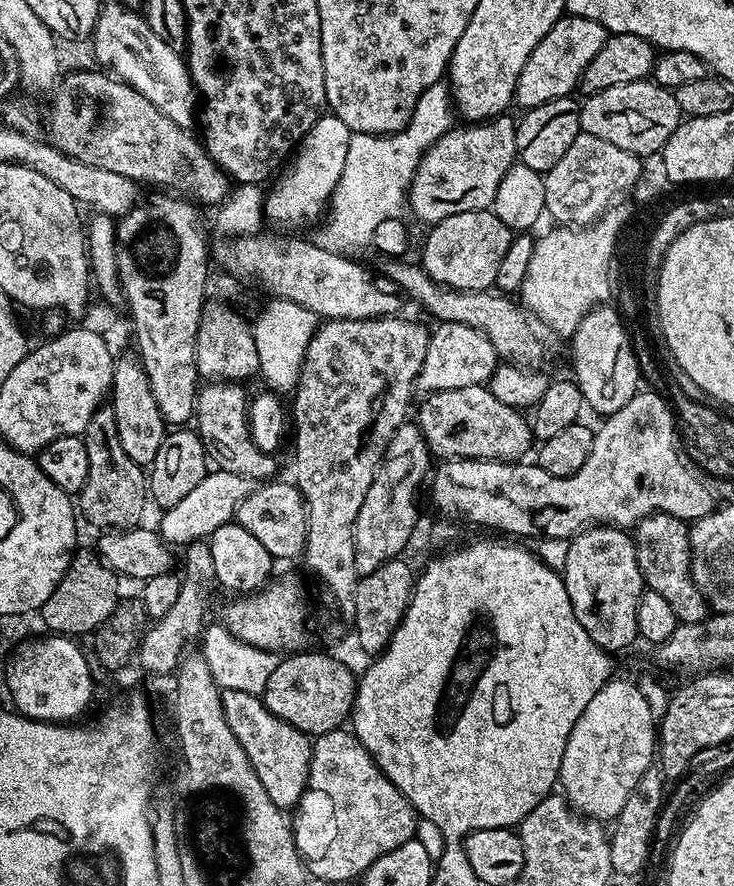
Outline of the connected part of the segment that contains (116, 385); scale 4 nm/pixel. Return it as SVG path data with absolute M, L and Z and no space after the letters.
M135 355L124 356L121 360L119 357L115 361L110 406L114 410L114 422L118 422L118 442L122 442L122 450L126 450L127 456L136 464L151 466L154 454L158 454L158 446L162 446L166 425L162 414L158 414L154 394L150 394L150 382Z

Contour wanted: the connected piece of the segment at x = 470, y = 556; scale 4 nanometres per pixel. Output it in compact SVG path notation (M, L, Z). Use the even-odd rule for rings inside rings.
M476 540L473 544L464 544L461 548L456 548L453 552L448 552L445 556L440 556L437 560L432 560L424 568L424 573L417 575L414 580L412 589L412 600L408 603L406 614L402 618L402 622L394 630L394 634L390 638L390 642L384 651L375 657L376 660L368 669L365 670L364 676L359 677L356 686L356 697L352 703L352 714L350 717L350 728L355 736L362 742L362 746L366 746L368 753L374 758L381 770L386 774L386 778L390 778L390 782L394 782L394 786L398 786L401 792L413 808L423 819L434 822L434 826L438 826L438 830L444 828L444 832L448 832L448 836L469 836L474 830L486 830L487 828L512 828L519 825L521 820L526 818L526 814L530 814L530 810L534 810L534 806L538 806L538 802L542 802L547 796L553 795L554 789L557 787L560 779L560 767L562 766L562 754L566 754L566 742L570 738L570 730L574 730L574 726L578 722L578 718L582 718L582 710L586 710L586 706L590 706L590 698L594 698L594 694L598 694L598 690L602 690L602 686L613 679L612 664L609 653L600 648L590 638L590 634L586 634L586 630L582 630L582 622L578 622L578 618L574 618L574 610L570 606L570 598L566 594L566 586L564 585L564 577L559 571L556 572L548 564L543 564L538 557L532 552L527 552L524 548L519 548L519 543L508 542L512 544L503 544L500 540Z

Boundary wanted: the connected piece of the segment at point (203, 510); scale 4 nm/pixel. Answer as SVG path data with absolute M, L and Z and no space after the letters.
M219 470L209 471L208 475L178 502L178 506L167 509L158 525L161 540L169 546L185 546L192 540L203 540L211 537L214 530L223 524L231 524L236 519L238 506L248 497L255 488L257 481L250 478L242 478L242 474L230 474Z

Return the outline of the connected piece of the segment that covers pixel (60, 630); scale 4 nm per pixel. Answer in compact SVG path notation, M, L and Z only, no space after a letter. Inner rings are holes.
M77 551L68 564L66 574L58 586L54 586L54 594L46 598L46 602L38 610L38 616L44 619L44 624L49 633L59 634L71 638L87 637L96 631L110 614L114 614L116 605L122 599L120 593L121 577L115 570L100 561L95 551Z

